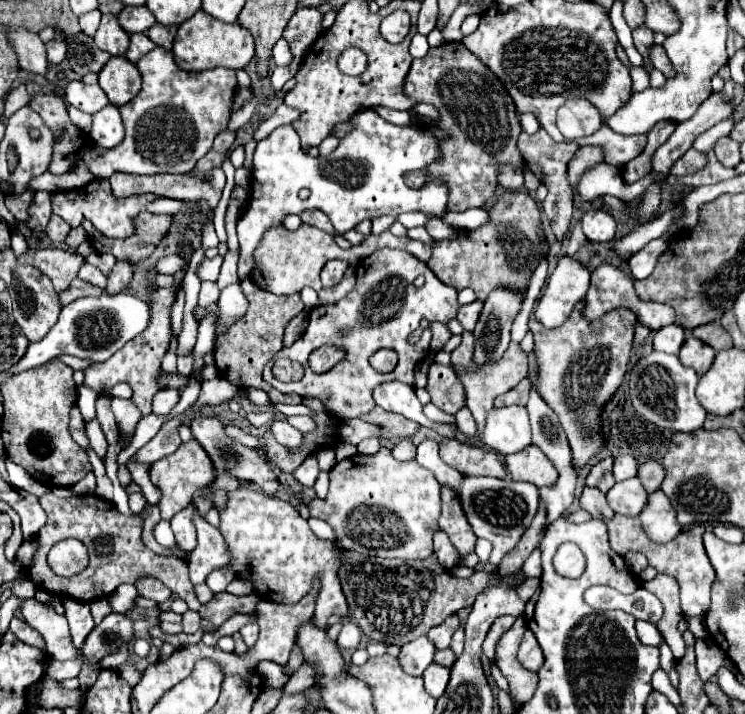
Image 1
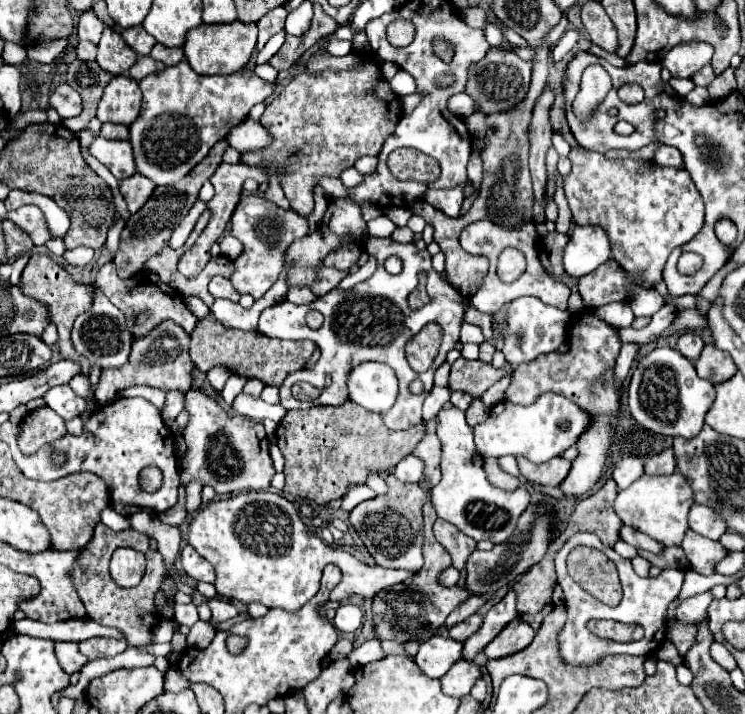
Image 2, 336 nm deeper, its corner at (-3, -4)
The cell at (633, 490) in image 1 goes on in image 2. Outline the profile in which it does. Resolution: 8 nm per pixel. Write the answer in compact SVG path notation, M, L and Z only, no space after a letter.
M674 471L672 475L660 475L660 477L648 477L642 475L636 479L628 489L620 491L614 501L614 511L622 519L624 525L634 527L636 531L642 531L656 541L668 545L680 545L684 533L688 531L688 511L694 505L694 495L688 481Z

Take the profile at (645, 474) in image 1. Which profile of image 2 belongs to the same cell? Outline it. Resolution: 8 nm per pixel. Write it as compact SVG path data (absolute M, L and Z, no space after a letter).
M664 449L652 457L648 457L646 465L644 465L644 473L646 475L670 475L676 469L676 459L674 459L674 451L672 449Z

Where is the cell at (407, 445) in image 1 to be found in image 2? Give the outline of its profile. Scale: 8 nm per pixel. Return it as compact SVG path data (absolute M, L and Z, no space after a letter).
M408 455L406 459L402 459L396 467L394 467L394 477L398 477L398 481L408 481L408 483L416 483L422 475L422 461L414 455Z

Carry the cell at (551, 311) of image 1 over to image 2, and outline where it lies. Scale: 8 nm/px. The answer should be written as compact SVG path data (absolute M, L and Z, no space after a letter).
M534 297L514 299L508 305L508 317L506 317L508 333L504 337L504 347L502 347L506 361L510 365L518 367L520 363L528 363L528 361L536 359L538 355L556 351L566 341L568 321L570 321L568 311L560 311L556 307L544 305L540 299L534 299Z

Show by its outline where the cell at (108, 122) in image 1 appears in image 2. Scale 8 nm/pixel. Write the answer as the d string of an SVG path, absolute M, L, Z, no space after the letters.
M98 137L98 139L92 141L88 151L104 167L108 167L110 173L118 181L136 173L136 163L134 163L134 157L132 157L132 147L130 147L128 141L110 141L110 139Z

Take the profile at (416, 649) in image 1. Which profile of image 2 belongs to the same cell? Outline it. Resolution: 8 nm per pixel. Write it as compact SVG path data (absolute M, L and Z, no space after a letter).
M436 635L420 645L420 651L416 653L416 665L428 677L440 679L454 663L458 663L458 659L462 659L462 647L464 643L454 641L448 635Z

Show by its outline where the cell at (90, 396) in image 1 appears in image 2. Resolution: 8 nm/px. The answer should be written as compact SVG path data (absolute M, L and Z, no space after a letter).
M96 291L96 299L92 307L78 315L74 329L72 329L72 343L80 355L84 355L90 365L100 365L104 367L118 367L128 361L128 349L132 345L132 335L126 329L126 317L122 311L118 311L100 291Z

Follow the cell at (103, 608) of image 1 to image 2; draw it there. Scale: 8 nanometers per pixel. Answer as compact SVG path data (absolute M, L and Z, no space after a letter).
M56 643L56 657L68 675L82 671L88 663L88 659L78 651L78 643Z

